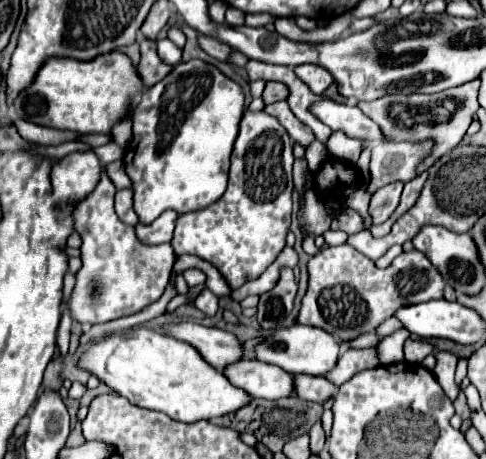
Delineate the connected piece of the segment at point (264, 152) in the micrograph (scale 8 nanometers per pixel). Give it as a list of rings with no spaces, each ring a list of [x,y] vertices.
[[[247,110],[243,114],[241,130],[235,140],[227,190],[217,202],[213,202],[201,210],[181,214],[177,218],[175,236],[171,240],[175,254],[177,256],[193,254],[193,256],[199,256],[201,260],[213,264],[221,272],[221,276],[227,280],[231,290],[243,286],[249,280],[259,278],[259,274],[263,274],[267,270],[267,266],[271,266],[271,262],[275,262],[279,252],[285,248],[285,236],[289,232],[291,204],[293,204],[291,202],[293,160],[295,160],[293,144],[291,144],[287,130],[283,130],[283,126],[279,122],[275,122],[275,118],[271,118],[269,114]]]

